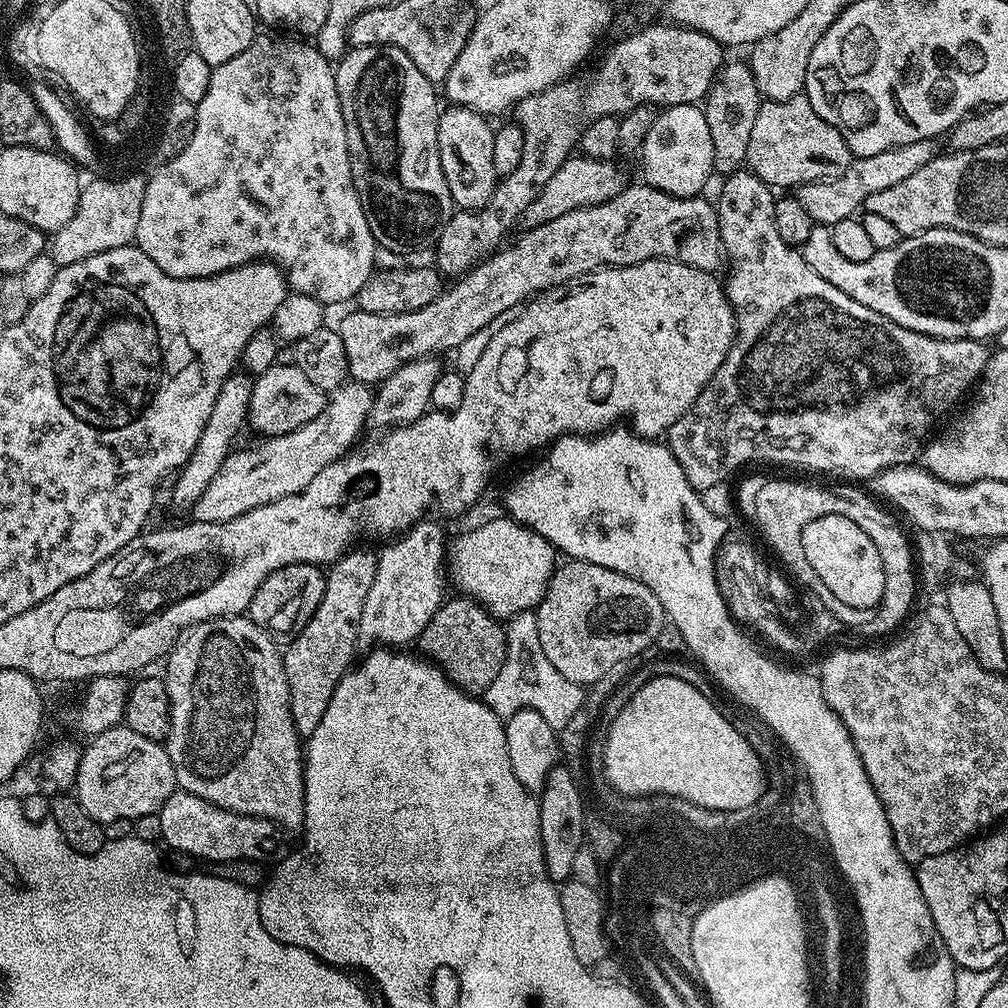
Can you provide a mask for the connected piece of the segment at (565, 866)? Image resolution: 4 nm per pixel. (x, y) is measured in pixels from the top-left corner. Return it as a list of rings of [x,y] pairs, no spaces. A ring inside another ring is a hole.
[[[557,766],[550,770],[550,774],[544,783],[544,791],[539,793],[540,802],[540,841],[544,851],[544,869],[548,872],[548,877],[553,882],[567,882],[573,879],[573,872],[578,867],[576,861],[576,851],[581,851],[584,843],[583,824],[585,799],[580,796],[580,787],[571,777],[570,770],[563,766]]]

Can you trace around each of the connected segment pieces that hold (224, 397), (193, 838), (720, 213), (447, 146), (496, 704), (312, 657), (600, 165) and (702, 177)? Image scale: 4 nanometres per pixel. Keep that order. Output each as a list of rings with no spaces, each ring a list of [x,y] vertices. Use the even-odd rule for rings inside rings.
[[[244,372],[232,373],[224,380],[214,409],[211,410],[210,418],[203,427],[202,435],[199,436],[198,445],[194,448],[194,453],[177,473],[178,478],[172,490],[172,500],[178,507],[186,510],[196,503],[233,449],[234,440],[247,423],[249,402],[252,397],[252,381],[253,379]]]
[[[177,790],[170,798],[166,798],[166,802],[160,807],[159,816],[163,842],[168,843],[176,852],[185,852],[186,855],[197,856],[200,860],[268,860],[280,848],[282,832],[273,820],[231,812],[183,790]]]
[[[737,170],[725,180],[728,181],[721,186],[720,197],[715,197],[714,207],[724,243],[726,272],[728,268],[728,280],[723,281],[724,292],[728,295],[736,315],[736,341],[712,381],[705,386],[702,394],[698,394],[694,406],[690,406],[690,410],[686,410],[686,414],[682,414],[682,418],[678,418],[678,422],[674,422],[674,426],[670,426],[666,433],[668,448],[678,458],[678,464],[682,466],[690,486],[703,494],[710,490],[710,486],[725,483],[729,479],[727,476],[735,468],[740,468],[751,460],[793,464],[796,468],[809,468],[812,472],[845,472],[856,480],[868,481],[888,468],[911,465],[915,461],[912,459],[921,455],[930,436],[928,431],[935,426],[936,419],[946,415],[964,395],[967,397],[973,385],[983,376],[984,367],[988,365],[989,349],[984,349],[985,345],[978,340],[947,340],[921,332],[911,332],[906,330],[906,326],[898,326],[898,322],[870,310],[870,306],[854,302],[850,294],[842,294],[838,286],[830,286],[826,278],[820,277],[815,270],[810,270],[810,266],[806,266],[806,258],[802,258],[800,251],[793,245],[782,242],[782,237],[774,226],[777,197],[765,180],[758,178],[751,170]]]
[[[448,106],[438,122],[438,154],[442,158],[442,174],[450,186],[453,205],[460,210],[475,210],[490,202],[498,179],[494,170],[494,128],[489,117],[473,108]]]
[[[535,611],[519,612],[518,615],[511,617],[507,621],[506,631],[508,634],[506,662],[502,662],[502,670],[498,673],[498,678],[494,678],[494,682],[486,694],[488,707],[491,708],[494,715],[501,718],[513,716],[518,710],[529,708],[542,714],[542,718],[546,718],[546,722],[550,722],[552,728],[557,730],[564,728],[566,722],[570,722],[570,718],[574,718],[578,706],[582,706],[585,689],[579,684],[570,682],[570,678],[562,678],[562,674],[558,674],[558,670],[554,670],[554,666],[550,666],[550,658],[546,658],[546,654],[542,654],[542,642],[538,642]]]
[[[360,547],[345,552],[327,569],[326,590],[322,602],[318,602],[318,610],[314,610],[310,622],[287,641],[288,649],[285,647],[282,652],[286,682],[290,686],[290,714],[301,738],[310,737],[318,730],[318,722],[322,722],[322,714],[326,714],[326,706],[330,706],[338,682],[353,667],[352,655],[358,652],[362,606],[366,606],[366,594],[370,594],[370,586],[374,586],[377,557],[375,551],[367,552]]]
[[[573,154],[554,170],[554,178],[546,182],[540,196],[526,210],[522,224],[525,229],[536,228],[539,224],[550,222],[554,218],[562,218],[562,214],[570,214],[570,210],[582,210],[586,206],[598,206],[602,202],[610,202],[622,190],[629,187],[630,179],[612,160],[595,160],[583,154]]]
[[[695,104],[665,107],[646,134],[640,151],[643,181],[674,197],[701,195],[715,171],[713,143],[703,109]]]

